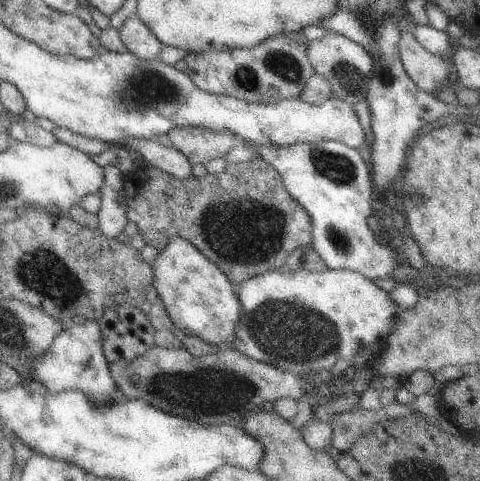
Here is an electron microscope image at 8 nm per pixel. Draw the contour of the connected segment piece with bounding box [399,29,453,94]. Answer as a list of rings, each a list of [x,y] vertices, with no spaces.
[[[408,29],[399,42],[400,57],[410,79],[424,93],[440,90],[453,70],[451,62],[438,54],[430,54]]]

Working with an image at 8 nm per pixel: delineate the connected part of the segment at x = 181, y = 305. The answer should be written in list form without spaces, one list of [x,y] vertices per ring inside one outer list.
[[[174,237],[168,246],[161,250],[151,264],[154,269],[153,286],[176,328],[188,337],[198,337],[219,347],[230,346],[235,338],[235,328],[241,315],[240,301],[236,287],[229,278],[185,238]]]

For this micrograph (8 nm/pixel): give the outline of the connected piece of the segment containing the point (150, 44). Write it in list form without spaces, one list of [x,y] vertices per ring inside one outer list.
[[[136,15],[124,21],[119,28],[119,33],[127,50],[138,56],[139,59],[158,58],[161,48],[165,45]]]

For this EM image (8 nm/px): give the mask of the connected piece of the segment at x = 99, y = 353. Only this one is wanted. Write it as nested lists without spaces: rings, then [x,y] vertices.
[[[90,319],[84,324],[66,323],[62,332],[54,339],[49,351],[33,363],[33,380],[45,384],[46,394],[80,389],[88,393],[97,405],[118,399],[120,394],[103,351],[99,319]]]

